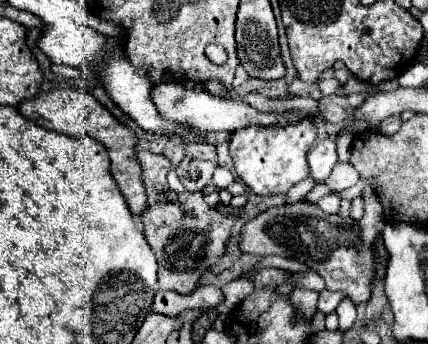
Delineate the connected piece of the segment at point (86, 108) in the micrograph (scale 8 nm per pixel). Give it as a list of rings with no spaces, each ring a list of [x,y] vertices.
[[[55,89],[55,91],[41,93],[31,101],[23,101],[19,105],[19,111],[29,121],[41,127],[47,127],[65,135],[75,135],[75,137],[87,133],[89,137],[103,143],[111,157],[111,173],[115,175],[115,181],[119,183],[123,195],[127,197],[127,203],[131,205],[133,215],[143,217],[143,211],[147,211],[147,195],[145,195],[141,165],[137,159],[137,137],[133,137],[133,131],[125,127],[121,121],[117,121],[95,97],[79,89]]]

